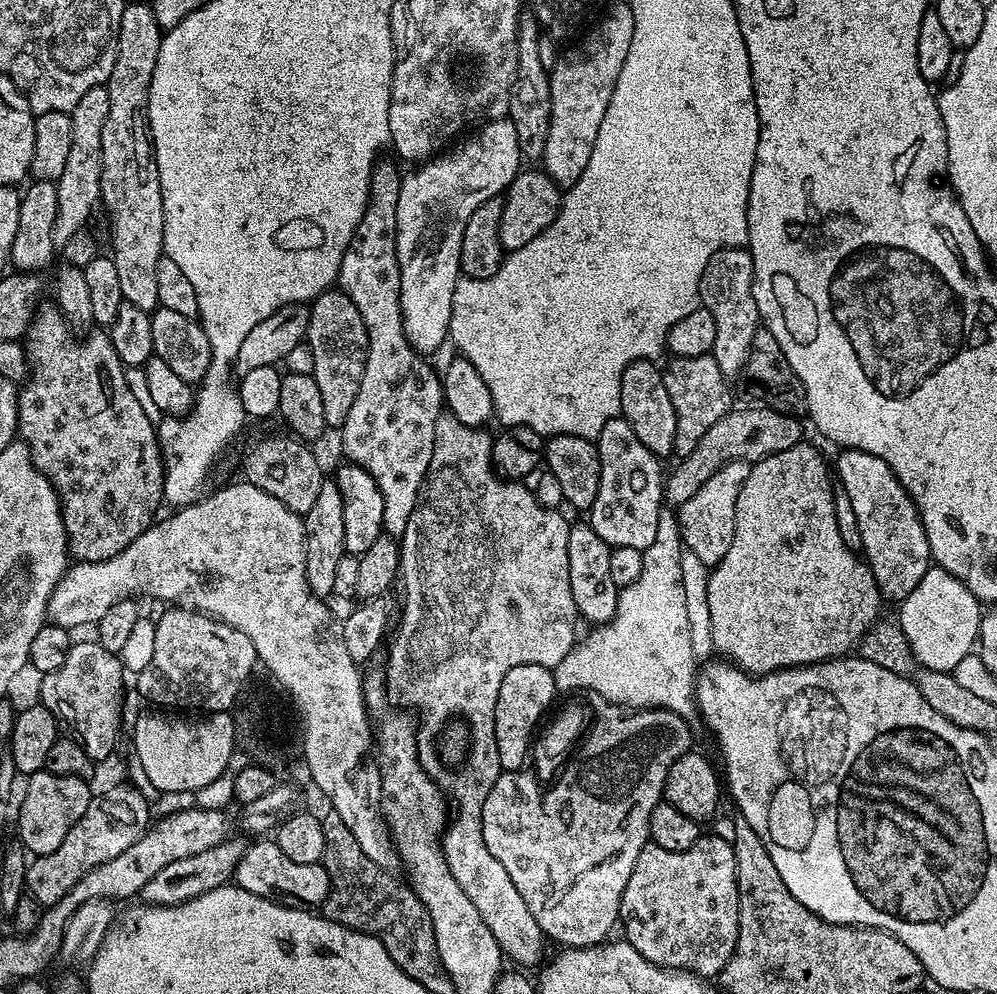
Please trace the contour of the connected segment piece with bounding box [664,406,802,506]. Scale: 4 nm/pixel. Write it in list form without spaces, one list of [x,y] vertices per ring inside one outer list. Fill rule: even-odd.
[[[763,406],[748,407],[752,408],[733,407],[722,418],[718,418],[718,422],[714,422],[714,426],[710,426],[710,430],[702,434],[702,442],[694,446],[692,453],[683,457],[679,461],[680,465],[669,476],[667,473],[664,480],[664,499],[669,505],[679,506],[690,502],[690,498],[698,492],[698,486],[702,486],[702,482],[706,482],[712,472],[718,471],[731,460],[755,462],[778,450],[786,450],[801,443],[801,421],[797,417]]]

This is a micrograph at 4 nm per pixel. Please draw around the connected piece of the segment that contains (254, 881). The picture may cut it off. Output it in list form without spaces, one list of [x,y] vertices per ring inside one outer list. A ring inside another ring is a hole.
[[[260,838],[257,844],[249,843],[244,849],[234,873],[234,883],[237,888],[250,890],[250,894],[258,894],[276,904],[285,904],[287,908],[303,908],[316,910],[323,905],[330,890],[330,877],[323,866],[319,864],[303,864],[290,862],[282,850],[278,850],[275,839]]]

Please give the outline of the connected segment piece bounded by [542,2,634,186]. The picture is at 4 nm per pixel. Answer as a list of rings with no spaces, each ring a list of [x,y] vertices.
[[[616,4],[608,17],[581,44],[574,45],[565,56],[563,53],[550,70],[550,130],[542,168],[558,186],[572,185],[590,162],[598,126],[606,118],[606,106],[610,106],[610,94],[614,94],[618,74],[622,74],[622,62],[630,54],[630,38],[634,38],[632,5]]]

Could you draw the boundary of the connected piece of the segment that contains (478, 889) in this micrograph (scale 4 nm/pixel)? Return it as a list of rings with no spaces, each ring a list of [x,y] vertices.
[[[468,812],[460,824],[447,825],[442,836],[442,851],[446,866],[450,866],[450,874],[454,874],[454,882],[466,890],[466,898],[474,902],[478,914],[482,914],[482,922],[490,926],[490,934],[494,934],[501,953],[520,964],[534,963],[544,952],[544,931],[538,926],[534,914],[530,914],[530,906],[522,902],[522,894],[518,894],[518,886],[510,882],[510,874],[506,874],[502,862],[486,850],[482,820],[476,820],[476,812]]]

